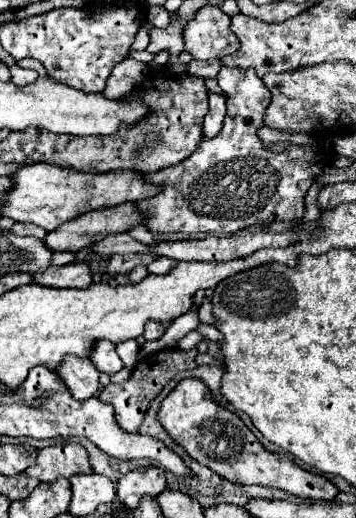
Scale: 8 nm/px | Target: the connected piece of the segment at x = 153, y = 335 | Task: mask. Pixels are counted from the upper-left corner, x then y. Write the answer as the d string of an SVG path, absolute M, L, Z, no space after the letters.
M147 323L147 327L143 329L143 337L147 339L147 341L153 341L153 339L159 339L161 335L163 335L163 331L165 331L165 325L163 323Z

